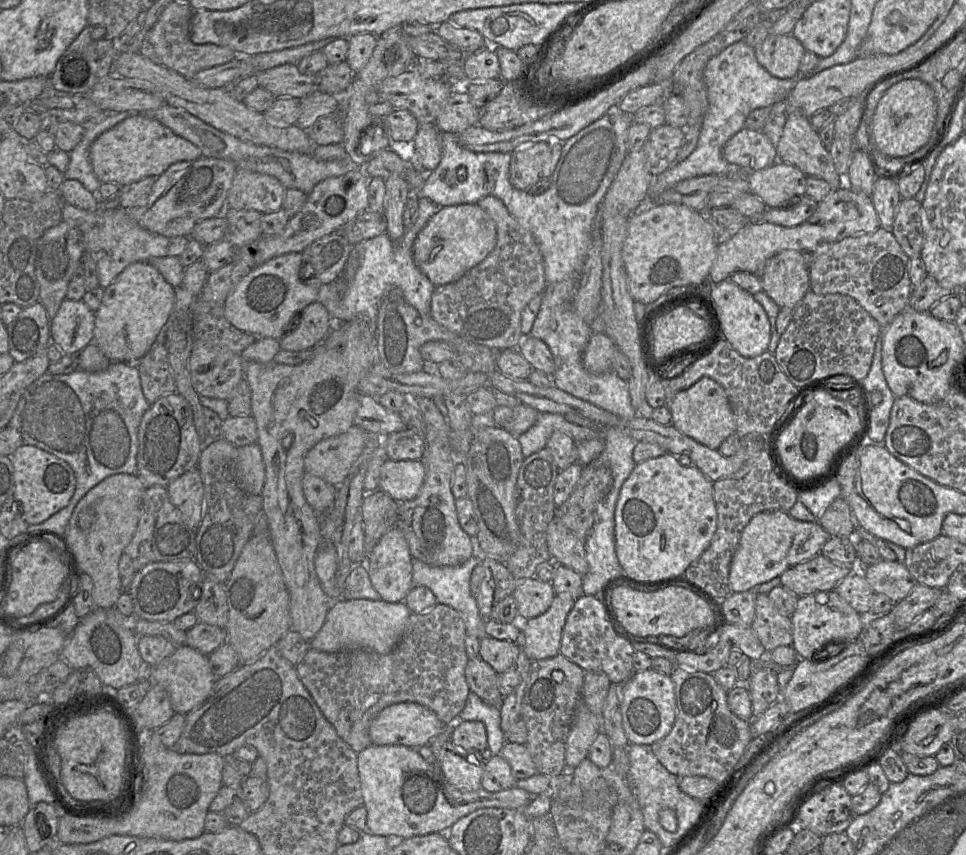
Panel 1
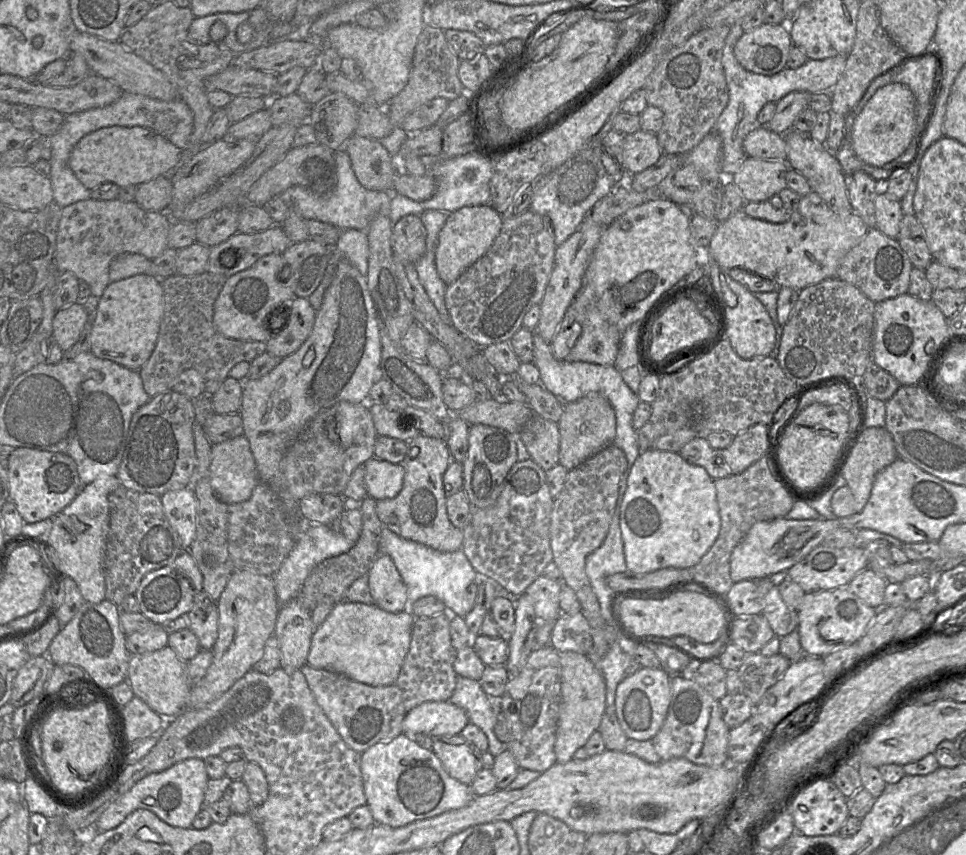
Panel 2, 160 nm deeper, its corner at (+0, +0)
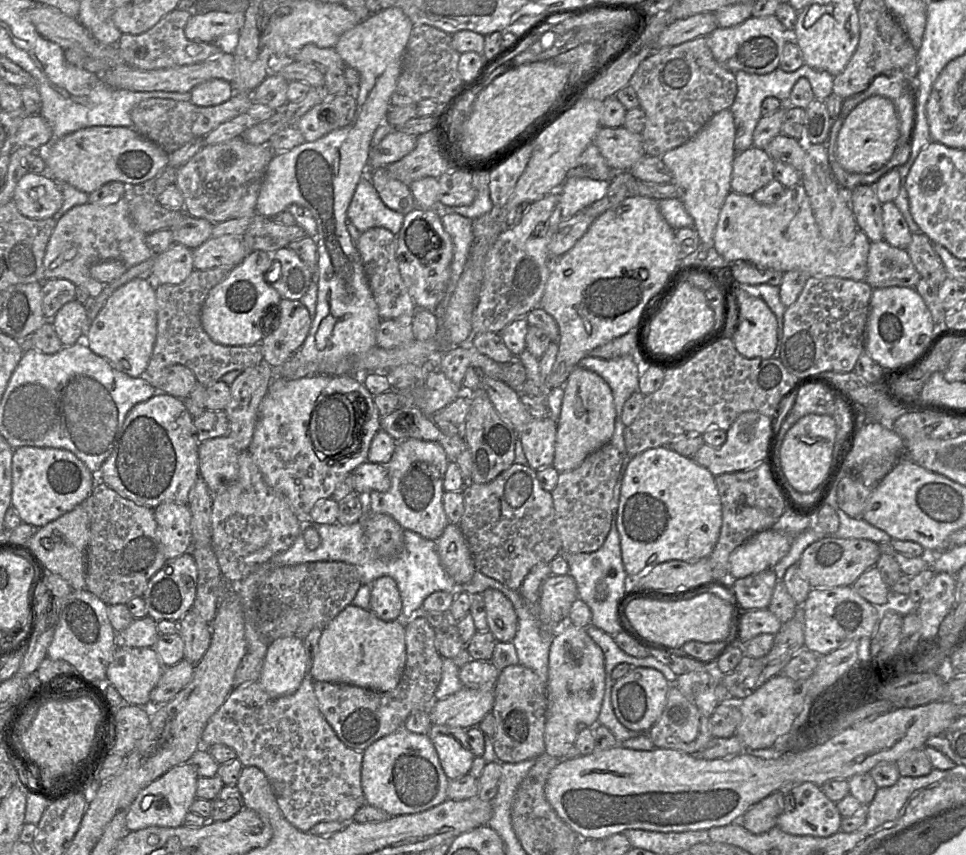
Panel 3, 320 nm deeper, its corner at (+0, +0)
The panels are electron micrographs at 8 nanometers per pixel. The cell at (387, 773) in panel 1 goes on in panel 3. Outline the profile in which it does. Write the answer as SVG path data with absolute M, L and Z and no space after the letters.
M400 728L363 751L361 787L365 803L390 816L420 813L439 805L447 800L449 781L428 735Z

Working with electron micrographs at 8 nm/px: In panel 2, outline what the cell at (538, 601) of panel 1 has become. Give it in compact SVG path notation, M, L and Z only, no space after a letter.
M539 576L525 591L532 598L535 615L540 622L555 622L562 613L559 596L562 581Z

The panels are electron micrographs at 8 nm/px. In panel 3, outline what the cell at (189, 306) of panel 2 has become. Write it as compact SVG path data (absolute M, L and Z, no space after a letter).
M221 265L207 270L194 269L179 284L155 285L157 335L145 371L146 376L156 374L167 366L180 364L190 369L197 382L207 388L226 373L234 370L242 372L263 360L261 342L243 346L221 345L214 342L202 327L201 311L208 293L234 267L234 265Z

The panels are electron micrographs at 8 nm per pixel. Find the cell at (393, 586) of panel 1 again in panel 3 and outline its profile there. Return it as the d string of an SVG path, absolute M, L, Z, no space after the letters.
M382 576L371 584L369 609L381 620L399 620L402 613L402 598L396 581Z

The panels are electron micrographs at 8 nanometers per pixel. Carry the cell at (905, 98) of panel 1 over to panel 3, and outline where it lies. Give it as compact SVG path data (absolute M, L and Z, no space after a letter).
M882 96L870 97L857 105L845 119L837 137L837 161L851 173L876 172L892 157L898 138L898 117L893 103Z

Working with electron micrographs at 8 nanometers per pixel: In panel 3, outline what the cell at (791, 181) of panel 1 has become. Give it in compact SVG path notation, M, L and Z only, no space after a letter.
M751 147L735 156L731 191L752 196L774 179L774 160L765 149Z

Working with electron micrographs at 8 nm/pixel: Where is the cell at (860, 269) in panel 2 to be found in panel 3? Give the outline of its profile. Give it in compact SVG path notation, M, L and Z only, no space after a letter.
M886 241L871 243L867 259L867 282L873 289L886 287L915 288L921 277L905 249L891 246Z

